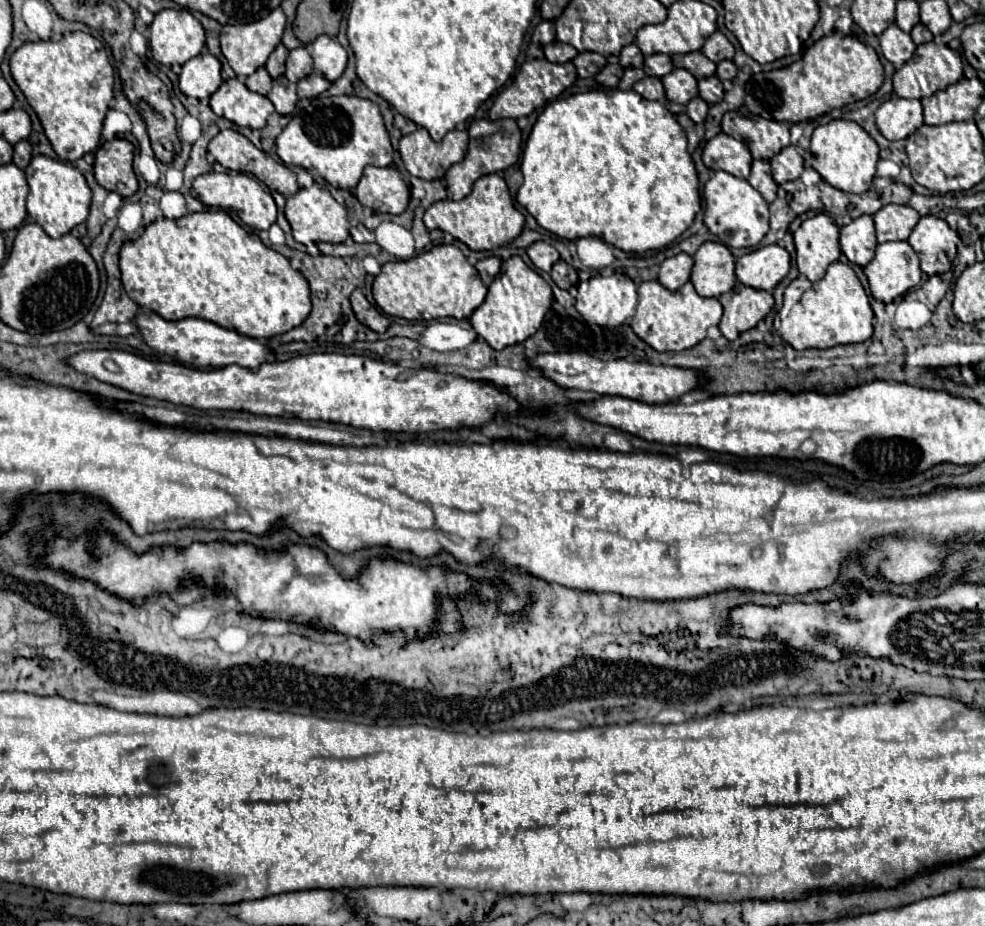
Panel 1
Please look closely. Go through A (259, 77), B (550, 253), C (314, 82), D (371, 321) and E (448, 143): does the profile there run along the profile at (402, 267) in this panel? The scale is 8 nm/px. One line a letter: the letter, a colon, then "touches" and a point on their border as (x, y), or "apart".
A: apart
B: apart
C: apart
D: touches (381, 311)
E: apart

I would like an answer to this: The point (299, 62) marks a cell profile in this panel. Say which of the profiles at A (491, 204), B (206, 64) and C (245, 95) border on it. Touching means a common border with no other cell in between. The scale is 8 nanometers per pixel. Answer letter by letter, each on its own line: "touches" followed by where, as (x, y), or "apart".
A: apart
B: apart
C: apart

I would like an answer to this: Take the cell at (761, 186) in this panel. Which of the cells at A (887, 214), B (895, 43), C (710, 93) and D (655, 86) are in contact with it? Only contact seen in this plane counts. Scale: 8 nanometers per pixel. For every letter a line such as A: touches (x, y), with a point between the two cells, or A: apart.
A: apart
B: apart
C: apart
D: apart

